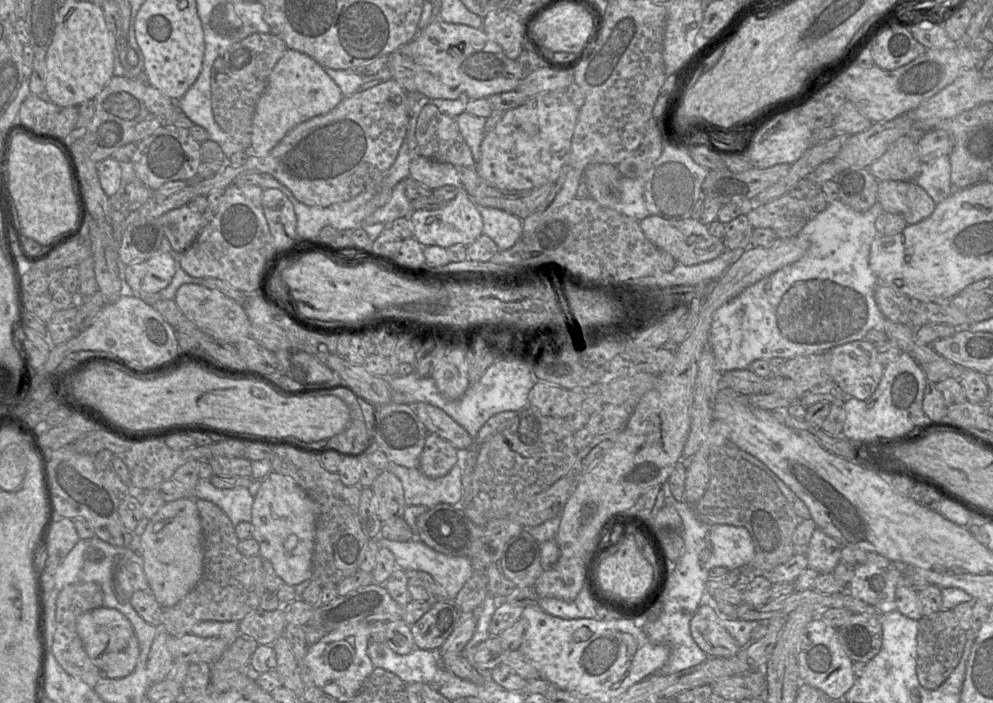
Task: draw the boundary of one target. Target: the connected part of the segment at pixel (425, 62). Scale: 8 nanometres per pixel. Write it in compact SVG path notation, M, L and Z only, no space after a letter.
M433 18L410 42L417 68L417 93L427 98L488 98L497 93L517 89L524 78L524 71L517 60L507 57L483 29Z

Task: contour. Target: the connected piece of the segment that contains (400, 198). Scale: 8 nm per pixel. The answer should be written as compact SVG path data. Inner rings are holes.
M405 180L399 182L391 191L388 202L374 211L365 220L363 225L383 223L390 225L401 217L409 217L412 212L411 202L406 195Z

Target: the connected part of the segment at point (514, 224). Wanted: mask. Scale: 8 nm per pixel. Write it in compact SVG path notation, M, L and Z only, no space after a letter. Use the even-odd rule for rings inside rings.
M478 206L483 220L483 234L492 239L499 250L511 248L523 235L523 222L506 211Z

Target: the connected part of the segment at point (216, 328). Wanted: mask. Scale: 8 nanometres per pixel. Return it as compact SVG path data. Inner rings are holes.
M186 283L179 287L174 301L192 323L211 337L236 344L244 337L251 335L252 322L244 306L218 290L207 288L201 284Z

